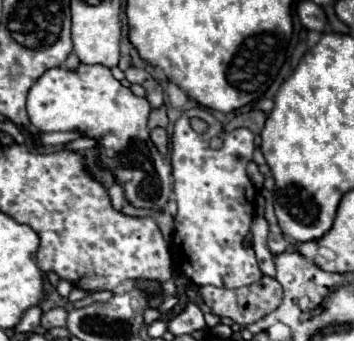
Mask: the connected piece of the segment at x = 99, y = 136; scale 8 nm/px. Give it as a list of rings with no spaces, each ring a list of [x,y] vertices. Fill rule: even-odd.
[[[84,66],[76,72],[64,68],[50,68],[28,94],[30,124],[42,132],[56,130],[84,130],[98,140],[100,166],[112,170],[118,184],[122,184],[126,200],[136,208],[166,208],[170,194],[170,164],[156,150],[146,126],[150,104],[124,88],[106,66]]]

